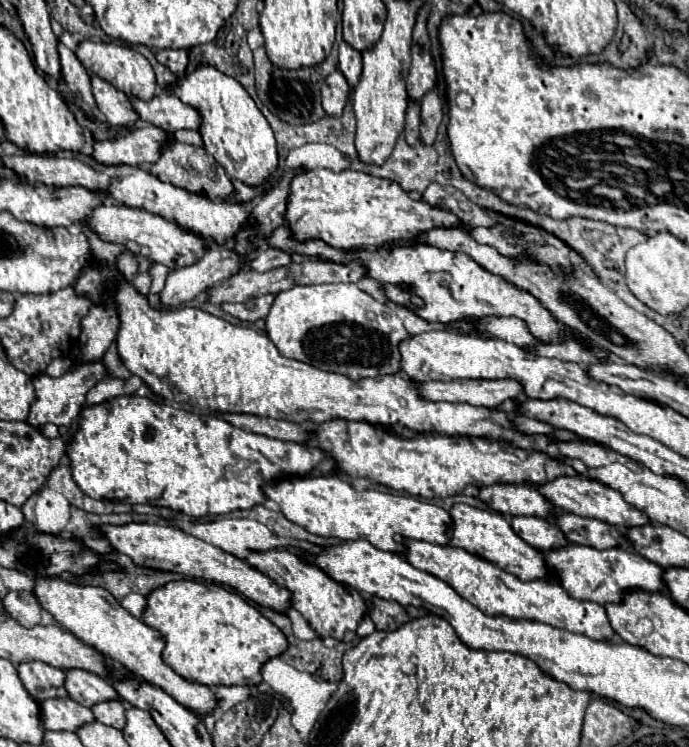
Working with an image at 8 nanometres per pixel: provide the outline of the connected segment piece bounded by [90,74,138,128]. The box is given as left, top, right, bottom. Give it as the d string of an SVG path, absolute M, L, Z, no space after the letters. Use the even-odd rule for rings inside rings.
M92 76L92 92L96 98L96 104L100 112L106 116L110 126L120 126L120 128L130 128L138 122L138 114L132 108L130 98L124 92L118 92L112 84L100 80L98 76Z

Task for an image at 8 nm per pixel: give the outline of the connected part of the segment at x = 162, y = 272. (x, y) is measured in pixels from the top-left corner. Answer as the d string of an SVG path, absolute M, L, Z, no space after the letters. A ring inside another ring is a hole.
M154 264L154 266L150 268L150 276L152 276L152 288L150 288L150 292L152 292L152 294L160 294L160 292L162 292L168 272L170 272L170 268L166 268L166 266L162 266L162 264Z

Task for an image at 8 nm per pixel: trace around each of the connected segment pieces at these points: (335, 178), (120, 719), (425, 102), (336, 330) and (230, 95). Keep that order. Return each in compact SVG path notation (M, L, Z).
M326 168L306 170L294 176L288 196L286 220L296 240L320 238L342 250L384 246L398 240L416 240L432 228L458 228L460 218L450 210L434 208L424 200L414 200L392 180L376 178L356 170L332 172Z
M110 700L110 702L100 702L92 708L94 716L98 722L112 726L116 730L122 730L126 726L126 708L122 700Z
M430 90L422 100L420 100L420 108L422 108L422 126L420 126L420 138L424 140L424 144L432 144L436 138L436 130L442 122L442 102L438 98L438 94L434 90Z
M316 284L316 286L294 286L286 292L276 294L276 300L266 316L266 334L274 342L274 346L286 356L306 364L314 364L326 372L338 372L350 376L352 380L376 378L382 374L398 374L400 372L400 352L398 344L408 340L398 314L370 294L362 292L356 284Z
M200 66L192 74L182 76L168 92L176 94L184 104L200 110L200 134L204 148L218 160L218 164L224 166L230 178L240 180L246 186L262 186L278 168L274 132L254 100L234 78L222 74L212 66Z

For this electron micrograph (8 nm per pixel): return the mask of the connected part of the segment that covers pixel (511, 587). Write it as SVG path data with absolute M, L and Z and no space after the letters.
M396 536L398 542L404 542L408 552L406 560L416 566L418 570L430 572L436 578L450 584L464 600L474 604L478 610L482 610L486 616L510 616L510 618L524 618L524 620L536 620L550 624L554 628L562 628L574 634L584 634L592 640L612 640L614 630L606 618L606 608L596 602L588 600L576 600L572 598L558 582L548 580L532 580L522 582L514 574L508 574L500 570L496 564L478 558L462 548L454 546L436 546L422 540L402 540Z

